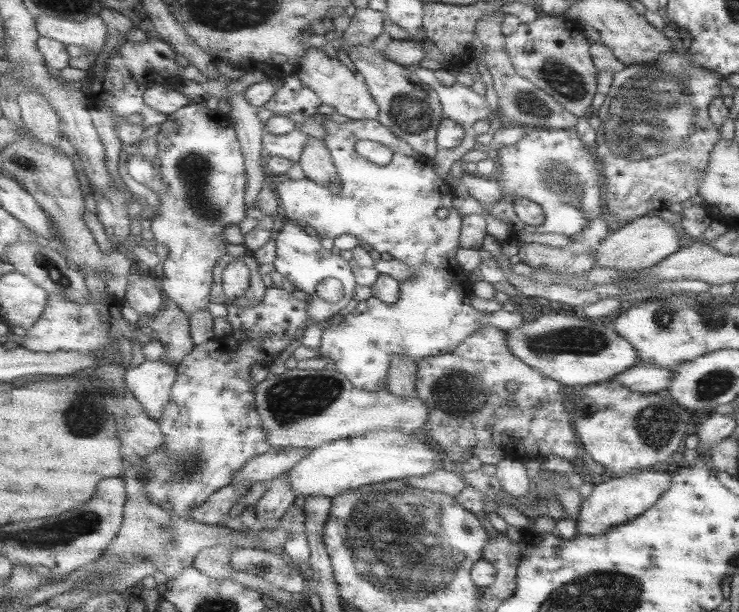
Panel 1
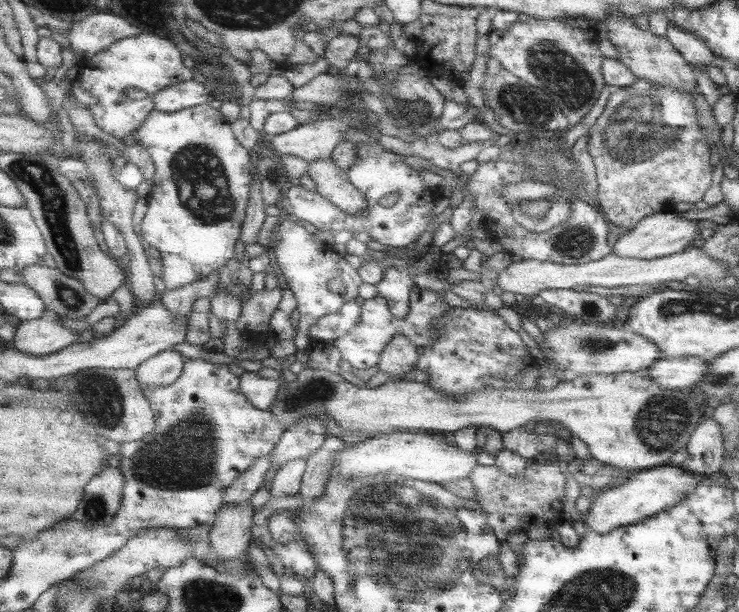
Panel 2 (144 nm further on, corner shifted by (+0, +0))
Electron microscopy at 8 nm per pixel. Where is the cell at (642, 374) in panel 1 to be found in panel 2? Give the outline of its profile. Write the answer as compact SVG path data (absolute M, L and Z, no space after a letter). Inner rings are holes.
M661 358L657 364L647 368L651 380L659 384L663 390L675 390L675 388L691 388L693 384L701 382L707 374L709 362L699 358Z

